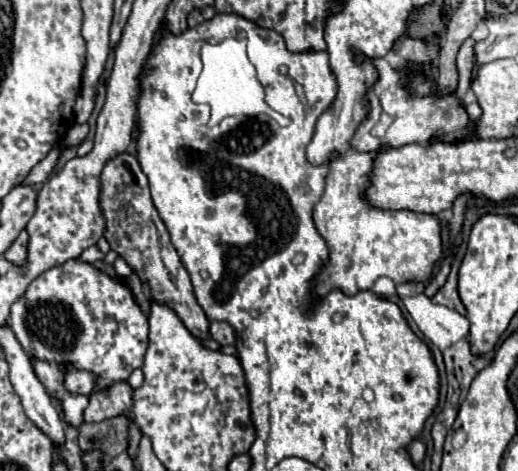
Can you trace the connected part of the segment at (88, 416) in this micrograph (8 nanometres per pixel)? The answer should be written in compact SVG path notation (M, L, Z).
M126 380L116 382L116 386L108 386L108 390L92 392L90 404L84 410L84 421L97 423L130 412L133 392Z

